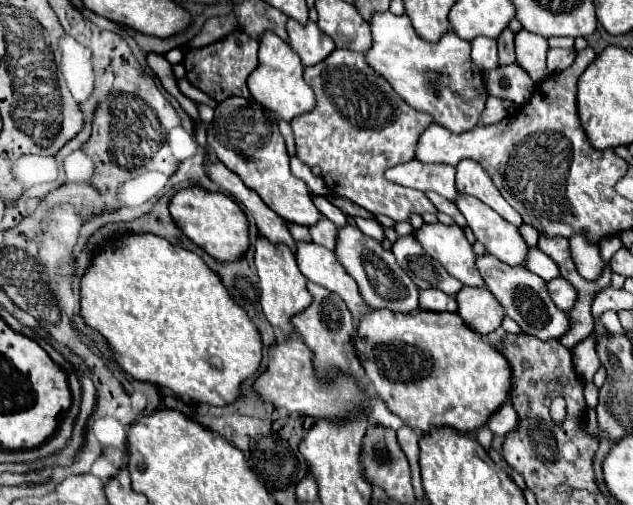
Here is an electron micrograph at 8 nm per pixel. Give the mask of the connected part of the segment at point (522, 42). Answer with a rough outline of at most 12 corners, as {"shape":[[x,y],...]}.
{"shape":[[521,29],[517,63],[541,83],[547,71],[547,39]]}

